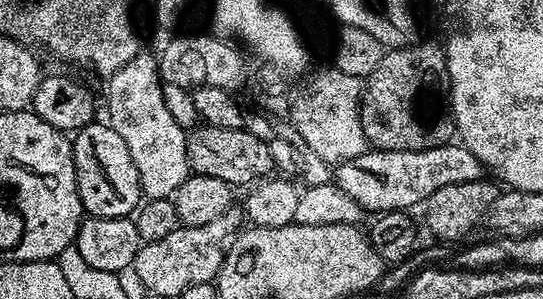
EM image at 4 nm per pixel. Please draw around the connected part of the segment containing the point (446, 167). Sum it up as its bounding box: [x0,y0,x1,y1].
[334,144,482,212]

